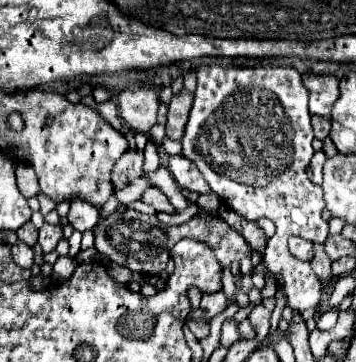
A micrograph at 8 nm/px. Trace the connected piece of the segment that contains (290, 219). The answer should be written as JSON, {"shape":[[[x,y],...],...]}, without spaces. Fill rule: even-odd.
{"shape":[[[200,65],[196,69],[196,77],[198,77],[198,87],[194,91],[194,103],[192,103],[192,109],[190,109],[190,115],[188,115],[188,123],[186,123],[186,131],[184,131],[184,137],[182,137],[182,155],[186,159],[190,159],[198,171],[202,173],[202,177],[206,179],[206,183],[210,185],[210,189],[224,201],[228,203],[230,209],[234,209],[238,215],[244,215],[246,219],[270,219],[274,221],[276,225],[276,237],[272,237],[272,243],[266,245],[266,251],[264,251],[264,263],[268,267],[268,271],[272,271],[274,275],[282,275],[284,279],[284,293],[288,297],[288,305],[292,309],[298,309],[300,313],[306,311],[306,309],[314,309],[318,307],[320,303],[320,297],[322,297],[322,285],[318,281],[318,277],[314,275],[310,263],[304,263],[304,261],[298,261],[290,255],[286,243],[288,243],[288,237],[290,235],[296,235],[296,237],[302,237],[302,239],[310,239],[310,241],[326,241],[328,237],[328,221],[322,219],[322,211],[324,211],[324,197],[322,197],[322,187],[320,185],[314,185],[308,175],[306,175],[306,167],[314,155],[314,149],[312,149],[312,139],[314,139],[314,133],[312,133],[312,127],[310,127],[310,113],[308,113],[308,91],[302,87],[302,75],[292,69],[292,67],[220,67],[220,65]],[[242,105],[254,105],[256,109],[242,109]]]}

